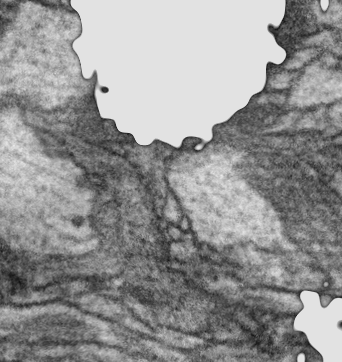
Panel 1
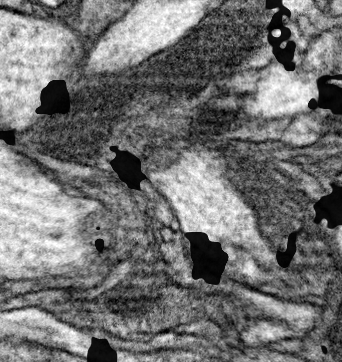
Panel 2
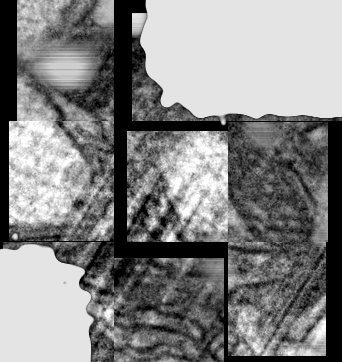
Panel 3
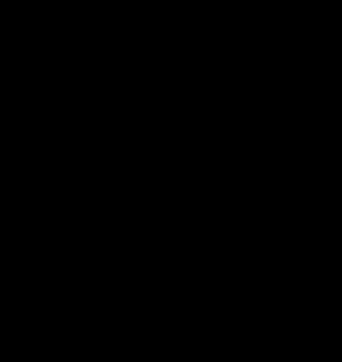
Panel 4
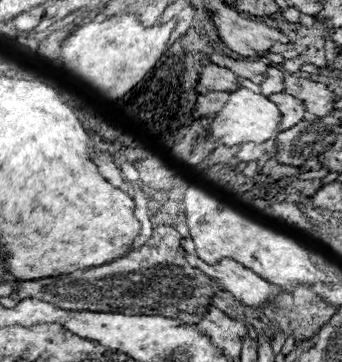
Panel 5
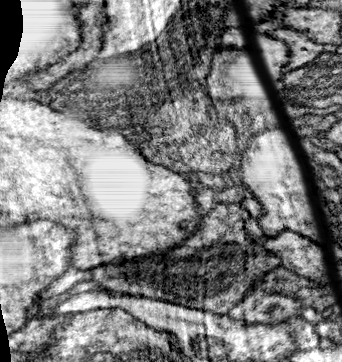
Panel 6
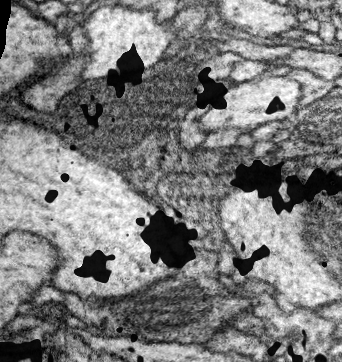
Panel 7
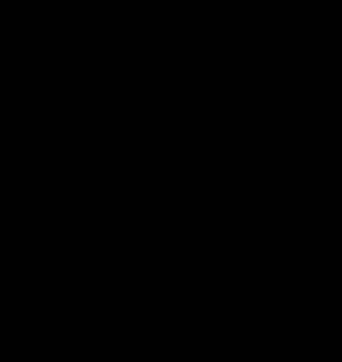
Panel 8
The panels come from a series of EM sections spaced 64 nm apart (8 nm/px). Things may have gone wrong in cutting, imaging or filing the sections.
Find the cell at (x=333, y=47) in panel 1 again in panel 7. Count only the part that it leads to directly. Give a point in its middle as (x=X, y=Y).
(x=249, y=51)

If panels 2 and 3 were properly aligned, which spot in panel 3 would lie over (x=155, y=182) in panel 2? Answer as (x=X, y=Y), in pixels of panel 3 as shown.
(x=148, y=151)

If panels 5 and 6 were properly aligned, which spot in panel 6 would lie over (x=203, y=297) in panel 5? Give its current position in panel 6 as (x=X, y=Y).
(x=243, y=278)

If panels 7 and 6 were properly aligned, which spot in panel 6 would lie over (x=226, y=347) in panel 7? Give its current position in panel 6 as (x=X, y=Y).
(x=261, y=311)

